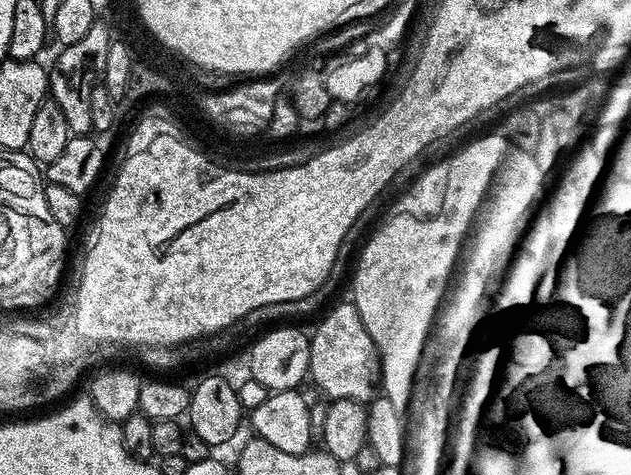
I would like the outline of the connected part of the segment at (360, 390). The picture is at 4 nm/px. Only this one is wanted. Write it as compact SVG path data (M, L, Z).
M346 301L332 307L325 312L327 315L315 329L314 335L312 331L309 336L309 378L314 378L315 385L327 395L322 394L327 400L354 399L357 403L369 404L380 391L382 360L378 358L376 345L368 329L364 329L364 321L353 302Z

